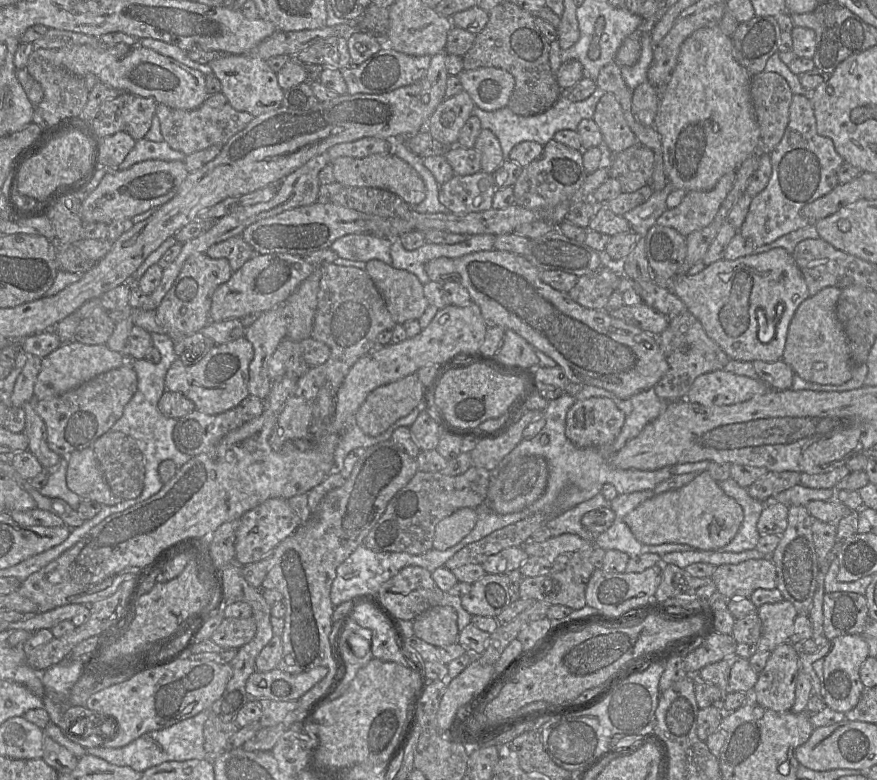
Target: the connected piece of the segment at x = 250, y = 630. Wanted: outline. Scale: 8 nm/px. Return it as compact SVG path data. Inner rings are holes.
M253 617L224 618L211 640L223 649L238 649L248 644L257 632Z

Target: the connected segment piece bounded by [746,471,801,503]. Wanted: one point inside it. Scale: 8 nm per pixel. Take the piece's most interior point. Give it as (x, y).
(764, 489)

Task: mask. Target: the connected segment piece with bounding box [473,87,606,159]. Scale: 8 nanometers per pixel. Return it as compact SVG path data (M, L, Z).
M597 89L587 99L573 102L560 97L557 102L546 112L533 116L520 116L512 112L507 106L495 111L484 111L475 106L473 114L476 115L482 129L490 130L499 140L503 156L509 158L511 150L517 144L524 141L535 141L542 146L554 139L556 132L560 130L578 130L578 125L583 119L593 119L597 103L606 91Z

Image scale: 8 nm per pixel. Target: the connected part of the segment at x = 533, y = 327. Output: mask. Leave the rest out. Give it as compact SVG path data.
M495 249L479 251L460 258L433 259L426 263L425 270L431 281L442 284L447 281L460 283L467 289L471 300L480 307L487 327L499 326L513 330L535 350L552 358L571 383L602 388L627 400L641 391L653 388L668 370L657 335L614 318L605 309L589 309L578 304L569 293L558 291L544 283L540 278L540 270L524 255Z

